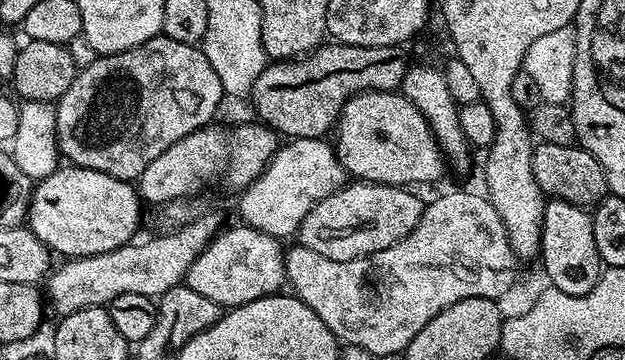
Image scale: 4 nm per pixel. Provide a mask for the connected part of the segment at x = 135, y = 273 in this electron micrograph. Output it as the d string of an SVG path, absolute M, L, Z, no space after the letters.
M204 213L193 216L187 225L165 232L164 237L152 237L149 241L137 240L118 247L114 251L106 251L102 255L90 255L89 257L73 257L65 260L64 265L57 264L46 278L46 301L56 315L65 317L74 311L82 311L86 307L106 307L118 295L146 295L153 299L158 299L170 287L181 284L187 278L190 271L190 263L202 255L202 251L215 239L217 233L221 232L220 217L216 213Z

